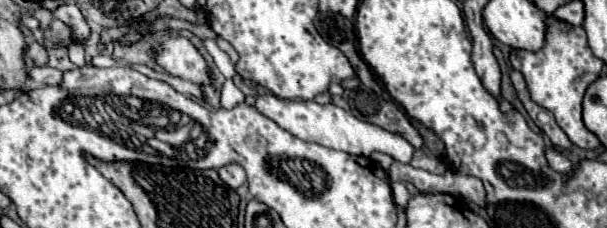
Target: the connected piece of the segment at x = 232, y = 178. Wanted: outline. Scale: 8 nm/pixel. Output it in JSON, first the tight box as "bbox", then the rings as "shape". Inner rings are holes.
{"bbox":[217,163,245,189],"shape":[[[231,163],[231,165],[221,167],[217,173],[219,173],[221,181],[223,181],[225,185],[229,185],[231,189],[237,189],[237,187],[241,187],[241,185],[245,183],[245,171],[243,171],[241,165]]]}

